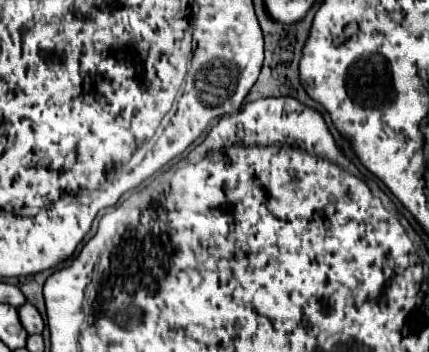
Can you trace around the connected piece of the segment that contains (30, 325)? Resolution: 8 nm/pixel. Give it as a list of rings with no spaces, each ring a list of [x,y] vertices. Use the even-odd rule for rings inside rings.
[[[31,303],[19,307],[19,317],[21,317],[21,323],[25,325],[25,329],[27,329],[29,335],[43,333],[43,327],[45,327],[43,325],[43,319],[39,317],[39,311]]]

